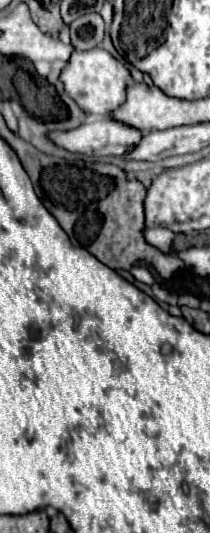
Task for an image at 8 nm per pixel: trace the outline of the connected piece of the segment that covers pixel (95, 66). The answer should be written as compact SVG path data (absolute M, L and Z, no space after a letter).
M93 48L87 52L73 50L67 66L59 74L59 80L63 82L65 92L77 102L77 106L81 110L91 112L91 114L99 114L99 116L109 116L115 108L119 108L125 102L125 96L127 96L125 86L131 80L131 74L107 50Z

